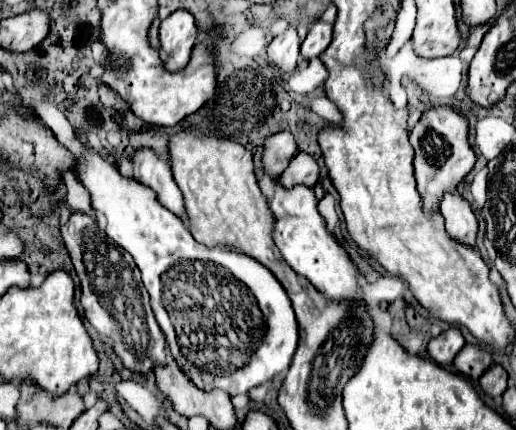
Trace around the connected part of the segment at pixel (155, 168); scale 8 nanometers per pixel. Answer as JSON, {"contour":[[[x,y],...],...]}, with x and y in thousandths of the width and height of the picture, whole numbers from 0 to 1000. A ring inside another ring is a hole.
{"contour":[[[271,344],[271,349],[260,353],[256,391],[260,391],[260,414],[271,428],[291,433],[306,451],[306,465],[310,465],[314,479],[322,479],[345,507],[357,507],[353,447],[337,423],[326,372],[302,363],[298,349]]]}

